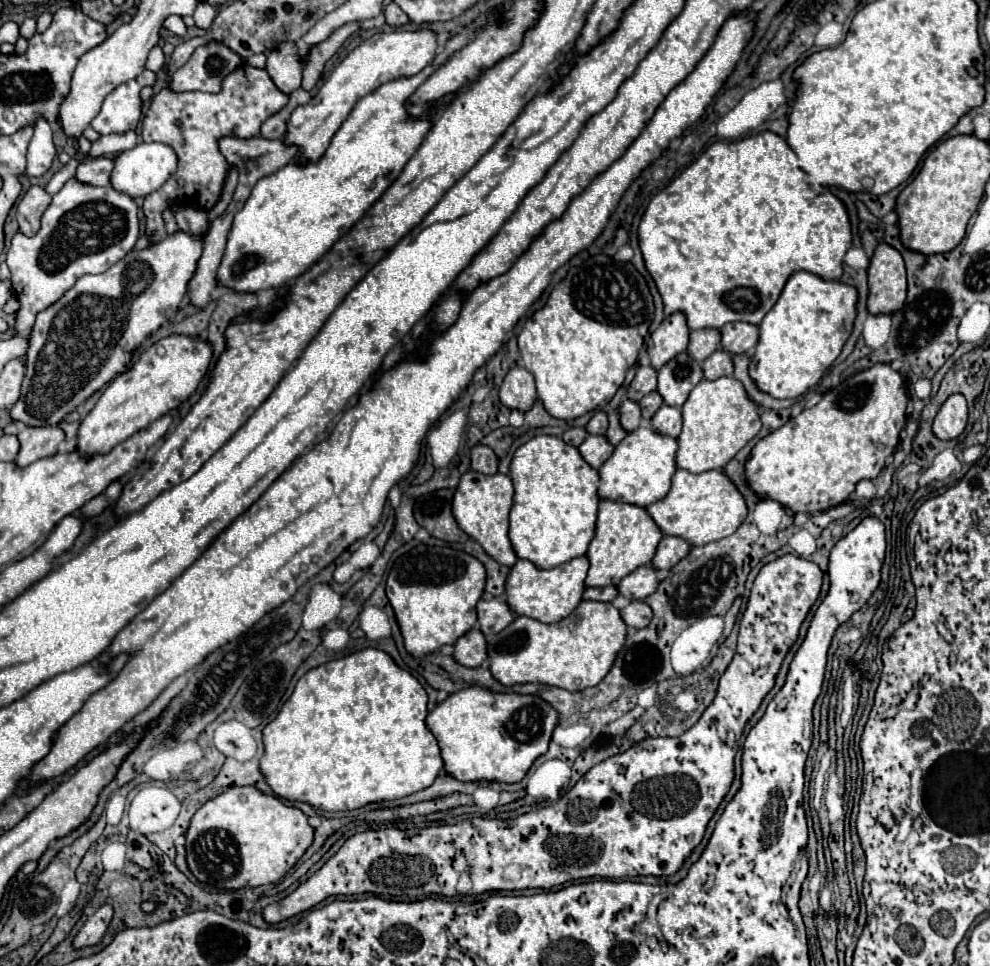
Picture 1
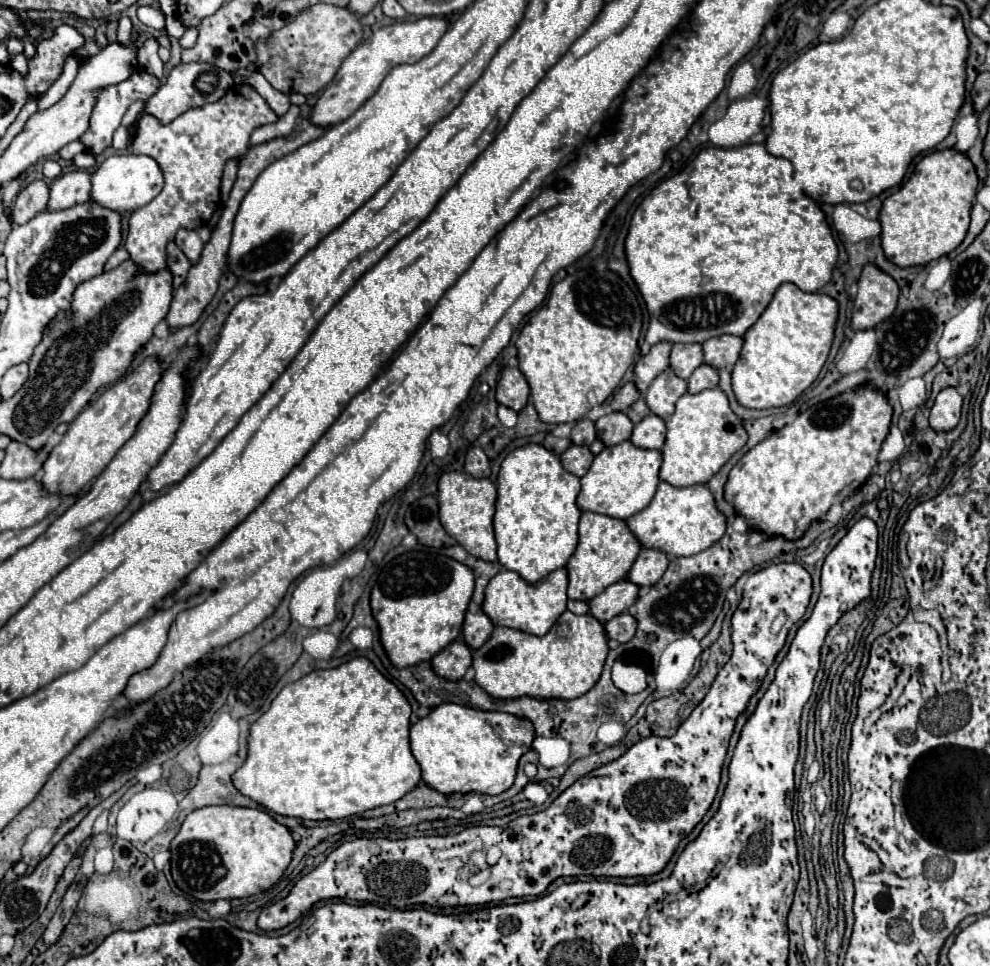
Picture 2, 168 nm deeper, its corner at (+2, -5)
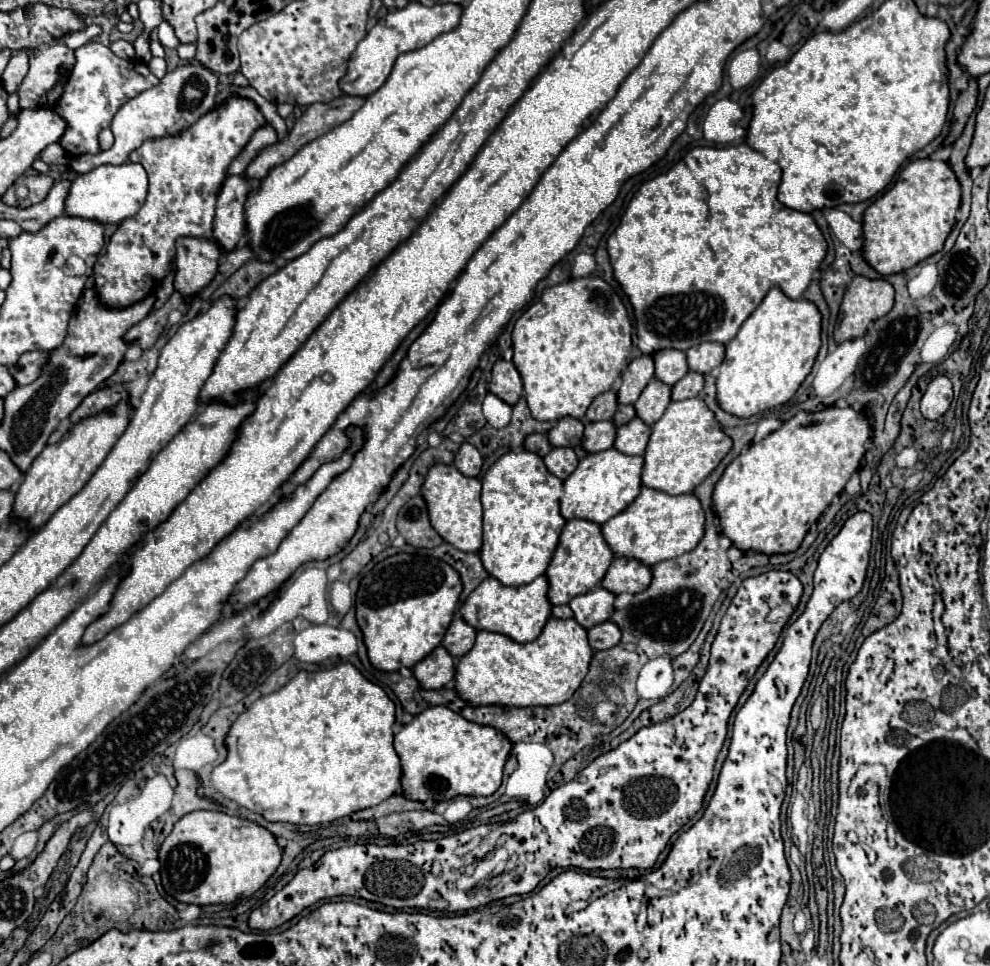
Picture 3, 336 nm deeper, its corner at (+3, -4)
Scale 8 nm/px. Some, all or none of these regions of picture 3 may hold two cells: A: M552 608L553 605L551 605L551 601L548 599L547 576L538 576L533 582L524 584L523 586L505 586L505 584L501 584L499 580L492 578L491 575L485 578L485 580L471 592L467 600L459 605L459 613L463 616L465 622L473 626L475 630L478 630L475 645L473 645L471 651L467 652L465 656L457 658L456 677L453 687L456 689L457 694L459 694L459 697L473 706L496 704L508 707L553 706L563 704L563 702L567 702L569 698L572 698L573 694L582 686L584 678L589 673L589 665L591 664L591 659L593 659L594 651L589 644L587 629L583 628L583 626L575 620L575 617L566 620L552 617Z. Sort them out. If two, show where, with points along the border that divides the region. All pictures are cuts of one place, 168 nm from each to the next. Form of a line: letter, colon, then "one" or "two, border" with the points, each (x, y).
A: two, border (551, 617), (536, 638), (526, 642), (516, 641), (497, 631), (478, 631)

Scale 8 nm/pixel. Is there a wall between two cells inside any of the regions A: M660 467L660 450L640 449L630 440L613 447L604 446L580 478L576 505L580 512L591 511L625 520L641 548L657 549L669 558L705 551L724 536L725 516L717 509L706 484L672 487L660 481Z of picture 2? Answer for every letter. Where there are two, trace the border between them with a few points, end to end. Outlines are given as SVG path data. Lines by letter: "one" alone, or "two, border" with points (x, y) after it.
A: two, border (660, 481), (656, 485), (655, 492), (649, 503), (624, 519)

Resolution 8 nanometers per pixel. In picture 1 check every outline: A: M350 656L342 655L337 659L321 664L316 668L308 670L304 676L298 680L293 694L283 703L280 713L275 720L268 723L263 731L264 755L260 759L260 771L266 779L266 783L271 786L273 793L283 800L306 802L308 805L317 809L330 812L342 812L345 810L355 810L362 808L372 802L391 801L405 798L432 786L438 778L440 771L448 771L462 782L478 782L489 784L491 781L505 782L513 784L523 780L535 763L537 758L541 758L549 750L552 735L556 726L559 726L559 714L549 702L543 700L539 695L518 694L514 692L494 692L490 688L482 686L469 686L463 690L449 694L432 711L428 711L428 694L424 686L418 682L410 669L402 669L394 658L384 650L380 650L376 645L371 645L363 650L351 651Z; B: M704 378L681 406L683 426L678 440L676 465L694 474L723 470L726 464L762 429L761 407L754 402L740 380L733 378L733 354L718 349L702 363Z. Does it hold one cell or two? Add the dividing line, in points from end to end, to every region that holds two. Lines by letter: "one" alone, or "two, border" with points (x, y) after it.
A: two, border (429, 712), (425, 718), (425, 725), (433, 733), (437, 741), (444, 769)
B: two, border (732, 376), (721, 375), (714, 379), (704, 378)

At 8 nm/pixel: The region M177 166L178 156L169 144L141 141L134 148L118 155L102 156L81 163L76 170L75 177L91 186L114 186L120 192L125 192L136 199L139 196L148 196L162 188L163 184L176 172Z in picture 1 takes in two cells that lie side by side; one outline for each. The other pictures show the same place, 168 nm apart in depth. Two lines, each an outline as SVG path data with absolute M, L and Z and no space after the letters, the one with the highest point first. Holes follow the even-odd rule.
M141 141L134 148L125 150L114 157L115 165L112 171L111 186L135 199L139 196L148 196L162 188L163 184L176 172L178 166L178 156L174 148L160 142Z
M102 156L81 163L75 177L91 186L111 185L112 171L115 165L114 156Z

